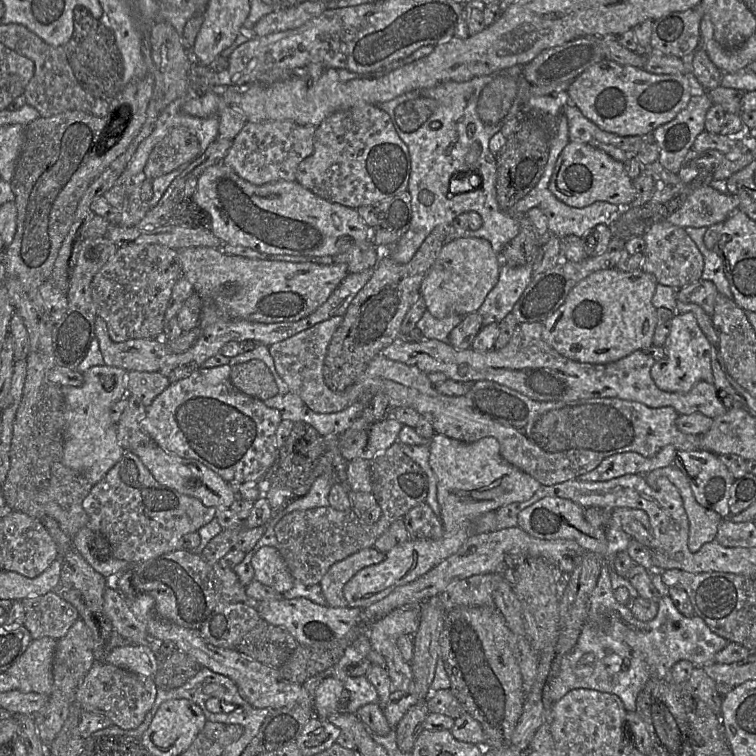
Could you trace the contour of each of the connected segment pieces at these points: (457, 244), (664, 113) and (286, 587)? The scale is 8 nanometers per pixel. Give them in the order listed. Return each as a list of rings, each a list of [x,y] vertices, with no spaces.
[[[457,239],[444,245],[421,285],[427,311],[437,319],[477,312],[497,284],[500,266],[500,256],[485,239]]]
[[[602,60],[575,78],[567,91],[570,103],[600,129],[619,136],[652,133],[686,108],[691,95],[687,74],[654,74],[644,68]]]
[[[262,547],[253,556],[254,579],[283,594],[293,588],[291,576],[279,551],[273,547]]]

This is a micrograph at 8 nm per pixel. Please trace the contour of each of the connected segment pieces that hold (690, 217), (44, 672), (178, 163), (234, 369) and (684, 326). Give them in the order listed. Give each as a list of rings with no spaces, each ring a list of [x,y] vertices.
[[[703,181],[702,184],[694,184],[682,206],[666,220],[681,228],[710,227],[723,223],[737,209],[736,195],[721,193]]]
[[[32,640],[22,656],[5,672],[19,681],[19,691],[50,696],[53,687],[53,660],[58,640]]]
[[[184,127],[172,129],[151,151],[144,177],[155,179],[188,165],[201,155],[198,138]]]
[[[253,359],[231,367],[230,380],[242,393],[262,401],[277,395],[278,386],[268,366]]]
[[[679,313],[673,316],[664,349],[664,358],[655,362],[651,368],[651,377],[659,389],[665,392],[686,393],[700,381],[713,384],[711,344],[693,313]]]

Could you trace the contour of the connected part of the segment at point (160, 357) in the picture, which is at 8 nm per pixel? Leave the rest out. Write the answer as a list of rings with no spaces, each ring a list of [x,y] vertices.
[[[100,317],[95,318],[95,337],[107,366],[118,367],[126,372],[159,372],[172,353],[162,338],[129,339],[114,342],[107,325]]]

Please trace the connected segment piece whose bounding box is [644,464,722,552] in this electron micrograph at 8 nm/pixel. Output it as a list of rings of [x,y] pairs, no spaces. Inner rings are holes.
[[[674,464],[652,470],[644,476],[651,486],[654,486],[658,478],[665,476],[678,488],[688,516],[688,548],[691,552],[697,552],[705,543],[716,539],[722,517],[696,501],[687,478]]]

